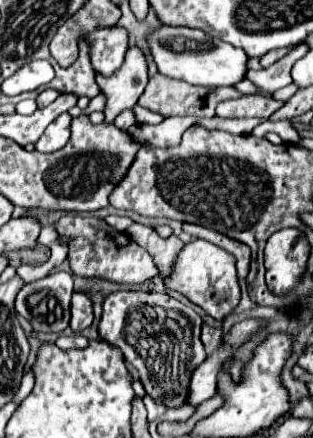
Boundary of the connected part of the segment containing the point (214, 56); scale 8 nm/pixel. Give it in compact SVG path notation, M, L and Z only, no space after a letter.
M163 26L147 36L147 44L151 46L151 56L155 60L158 73L169 78L215 88L231 86L243 80L247 74L247 54L241 48L233 48L231 44L211 38L201 30Z

